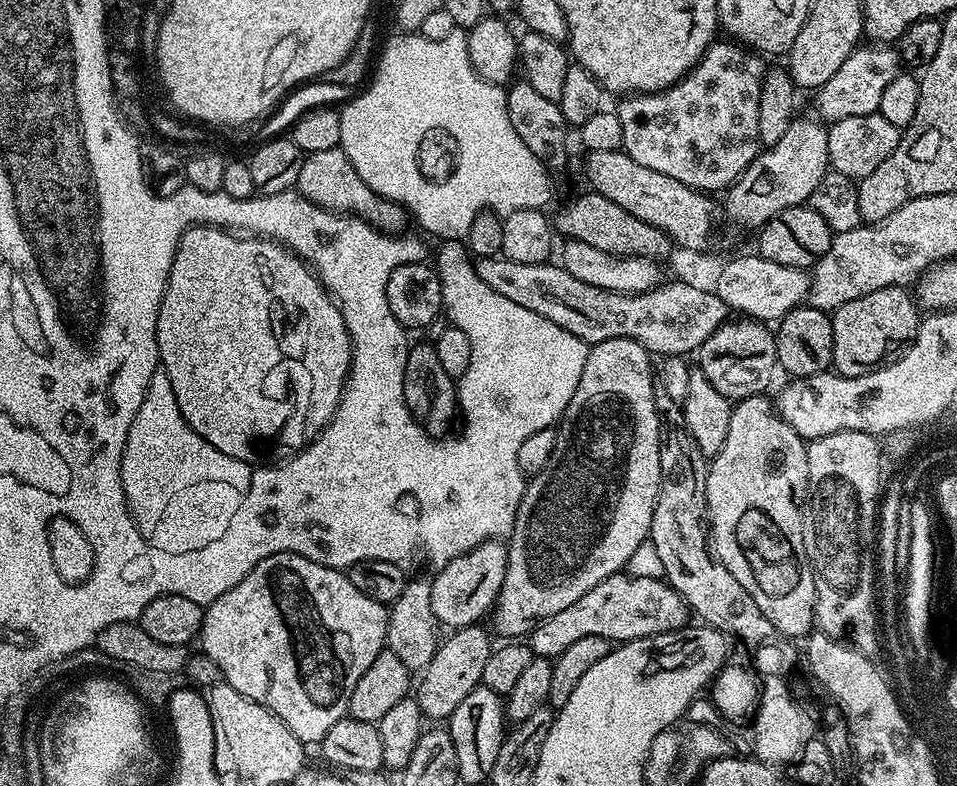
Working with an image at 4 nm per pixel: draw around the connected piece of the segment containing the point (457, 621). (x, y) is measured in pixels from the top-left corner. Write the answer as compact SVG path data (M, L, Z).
M503 539L487 540L482 542L476 548L471 548L466 554L462 554L458 558L454 558L450 562L446 562L444 569L435 573L436 577L431 577L430 590L431 605L433 613L437 621L441 625L444 624L448 630L457 628L465 628L471 624L480 624L483 616L493 611L498 594L502 590L502 582L506 578L506 570L508 569L508 546Z

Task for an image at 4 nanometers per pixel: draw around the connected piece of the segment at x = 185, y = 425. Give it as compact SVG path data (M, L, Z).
M158 368L127 432L120 473L123 492L130 496L136 518L150 542L169 552L188 552L210 540L218 541L226 534L235 511L248 493L253 469L244 460L222 454L193 430L178 407L169 376Z

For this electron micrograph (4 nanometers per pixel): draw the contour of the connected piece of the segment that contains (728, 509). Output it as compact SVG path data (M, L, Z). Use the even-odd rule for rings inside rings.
M761 394L735 401L730 414L730 430L726 433L726 442L722 442L722 450L709 463L708 477L706 478L706 502L708 503L708 520L710 521L710 547L720 564L726 566L726 570L730 570L730 574L734 574L734 578L738 578L738 582L742 582L746 594L750 594L750 598L754 598L754 602L758 602L758 610L762 610L762 614L766 614L766 618L770 618L770 622L777 631L789 638L797 638L796 636L804 638L813 631L816 618L814 574L810 570L810 562L806 554L806 542L802 538L802 526L804 525L802 501L805 499L808 487L808 444L783 420L777 405L773 401L771 404L767 400L768 398L767 395Z

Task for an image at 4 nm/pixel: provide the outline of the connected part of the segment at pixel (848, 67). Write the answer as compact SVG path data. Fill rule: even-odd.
M858 46L838 66L838 70L815 93L816 104L820 107L819 119L824 122L835 122L842 118L854 118L858 114L879 112L882 94L894 78L901 75L902 61L899 51L892 46Z

